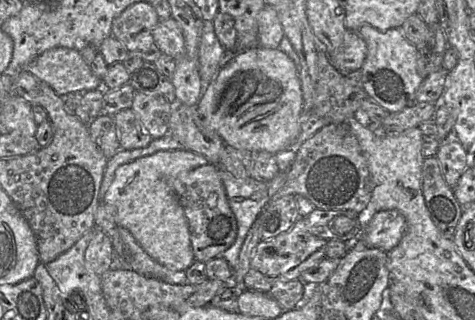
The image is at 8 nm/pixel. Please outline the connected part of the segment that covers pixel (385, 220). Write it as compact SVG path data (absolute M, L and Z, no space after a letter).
M396 210L377 212L363 229L367 246L389 252L401 241L406 227L404 216Z

